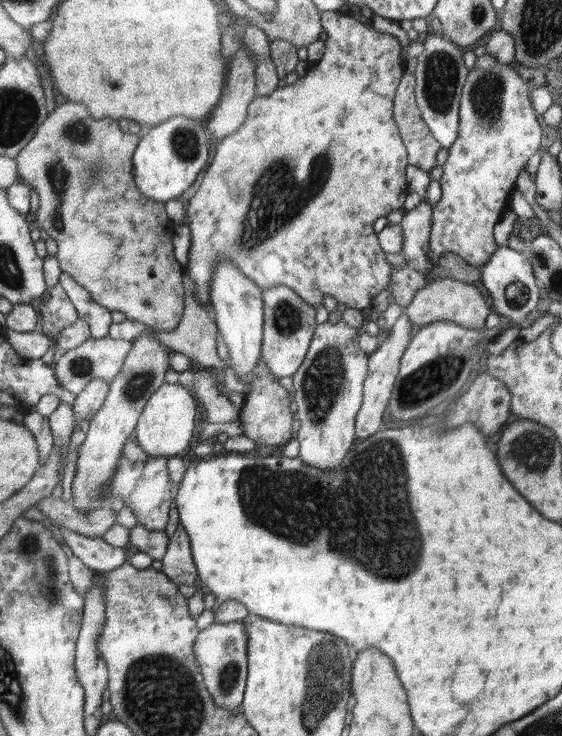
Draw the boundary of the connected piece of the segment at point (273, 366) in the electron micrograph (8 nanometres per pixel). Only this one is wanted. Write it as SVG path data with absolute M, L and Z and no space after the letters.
M289 286L263 289L263 339L261 360L278 379L292 377L308 352L315 328L316 310L304 302Z

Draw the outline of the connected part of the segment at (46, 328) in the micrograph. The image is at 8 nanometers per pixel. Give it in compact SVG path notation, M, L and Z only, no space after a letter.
M60 284L49 289L49 297L42 308L41 316L42 332L55 340L63 328L79 319L76 307Z

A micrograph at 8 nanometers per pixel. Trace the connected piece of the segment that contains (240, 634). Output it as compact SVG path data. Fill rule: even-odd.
M244 620L232 623L213 622L199 631L194 642L194 655L203 674L203 683L216 706L235 712L243 703L247 681L248 637Z

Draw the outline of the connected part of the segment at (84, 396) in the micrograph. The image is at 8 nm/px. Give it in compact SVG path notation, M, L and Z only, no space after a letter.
M101 378L92 380L84 387L84 390L77 394L73 404L73 431L78 423L88 420L96 414L96 411L104 404L109 391L109 384L104 384Z

